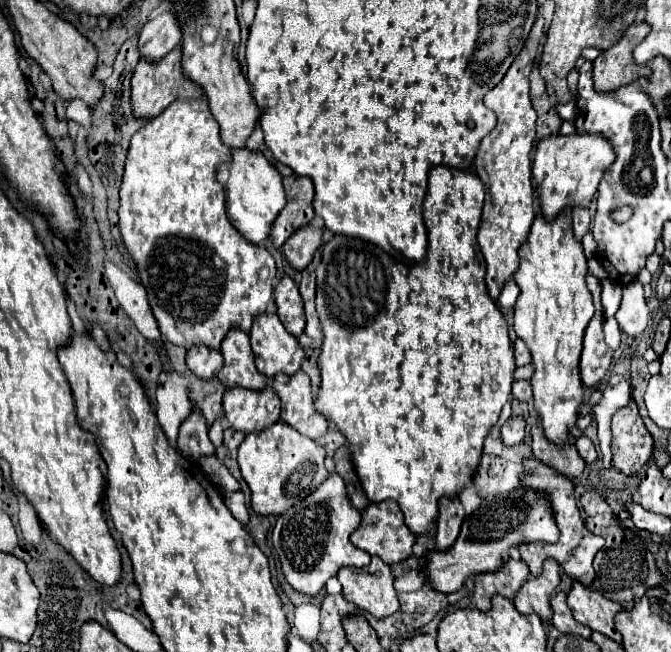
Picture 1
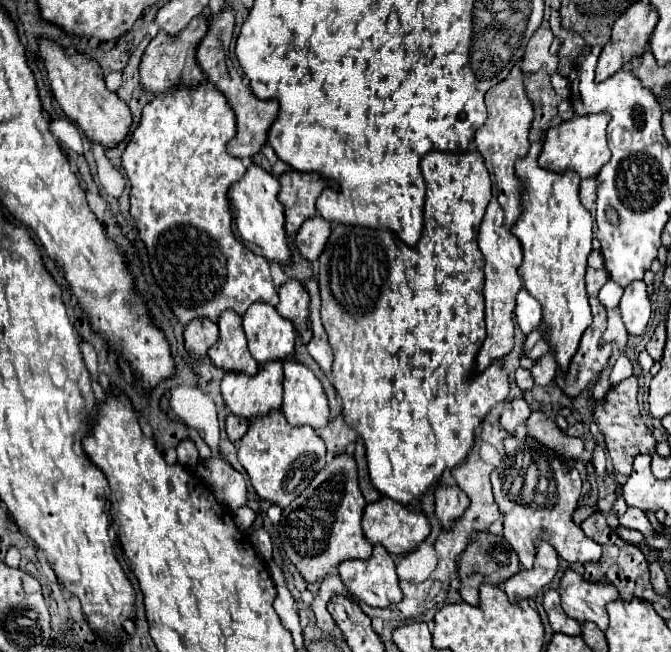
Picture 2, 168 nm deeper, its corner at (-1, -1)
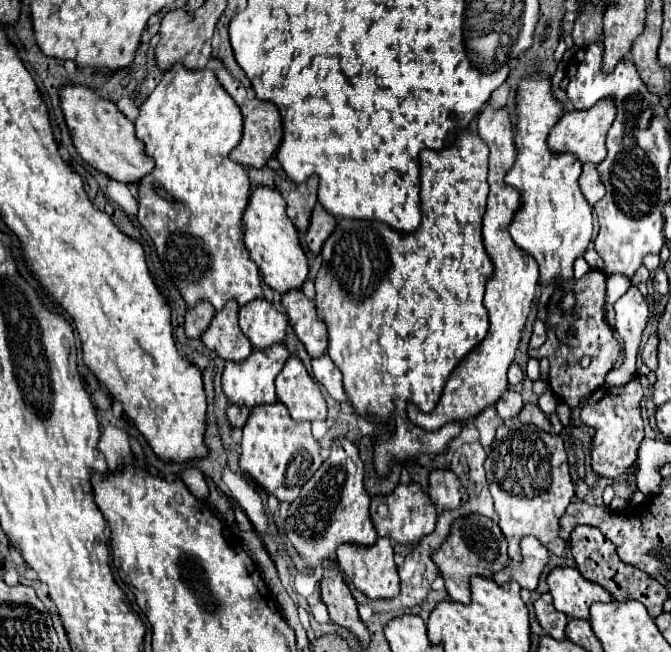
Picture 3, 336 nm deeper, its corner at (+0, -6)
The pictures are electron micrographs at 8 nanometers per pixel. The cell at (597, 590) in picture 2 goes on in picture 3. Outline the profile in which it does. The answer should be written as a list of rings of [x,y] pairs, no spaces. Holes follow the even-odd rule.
[[[577,567],[553,569],[547,577],[547,583],[549,583],[549,593],[553,595],[555,609],[565,613],[567,617],[589,619],[591,603],[613,601],[613,595],[605,587],[593,581],[587,581],[577,571]]]

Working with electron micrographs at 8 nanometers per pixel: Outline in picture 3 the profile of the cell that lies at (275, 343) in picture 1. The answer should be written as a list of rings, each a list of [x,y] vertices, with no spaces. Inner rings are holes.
[[[265,299],[249,301],[249,305],[239,309],[239,327],[257,351],[283,343],[287,325],[287,315],[277,311],[275,305]]]

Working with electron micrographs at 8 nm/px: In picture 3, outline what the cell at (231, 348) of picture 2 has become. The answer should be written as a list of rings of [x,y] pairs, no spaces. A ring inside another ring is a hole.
[[[229,301],[215,317],[211,319],[209,329],[203,333],[201,341],[209,351],[215,351],[223,361],[245,361],[253,353],[253,347],[245,333],[241,331],[239,323],[239,305]]]

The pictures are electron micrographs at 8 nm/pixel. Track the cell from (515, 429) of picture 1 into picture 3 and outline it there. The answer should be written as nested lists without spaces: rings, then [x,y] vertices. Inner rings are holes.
[[[507,389],[507,391],[501,395],[501,399],[495,403],[495,407],[497,407],[499,417],[501,417],[503,421],[509,421],[509,419],[513,419],[513,417],[517,417],[517,415],[521,413],[523,401],[521,401],[521,395],[519,395],[517,391]]]

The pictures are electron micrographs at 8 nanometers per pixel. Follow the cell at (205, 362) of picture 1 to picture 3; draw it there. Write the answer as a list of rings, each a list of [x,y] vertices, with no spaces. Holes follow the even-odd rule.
[[[199,303],[185,315],[185,333],[189,339],[199,339],[201,333],[211,325],[215,309],[209,303]]]

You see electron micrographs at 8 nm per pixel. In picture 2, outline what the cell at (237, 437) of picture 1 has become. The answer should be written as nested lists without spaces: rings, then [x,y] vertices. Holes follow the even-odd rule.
[[[228,414],[228,418],[226,418],[226,432],[228,432],[228,438],[232,442],[238,442],[246,430],[248,430],[248,420],[246,418]]]

